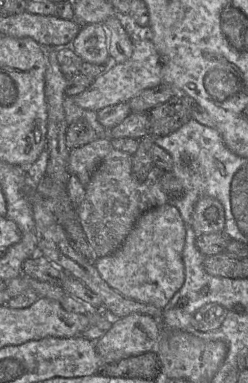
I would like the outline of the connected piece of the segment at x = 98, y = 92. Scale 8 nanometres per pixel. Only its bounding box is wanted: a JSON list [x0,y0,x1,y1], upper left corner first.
[74,32,162,111]

